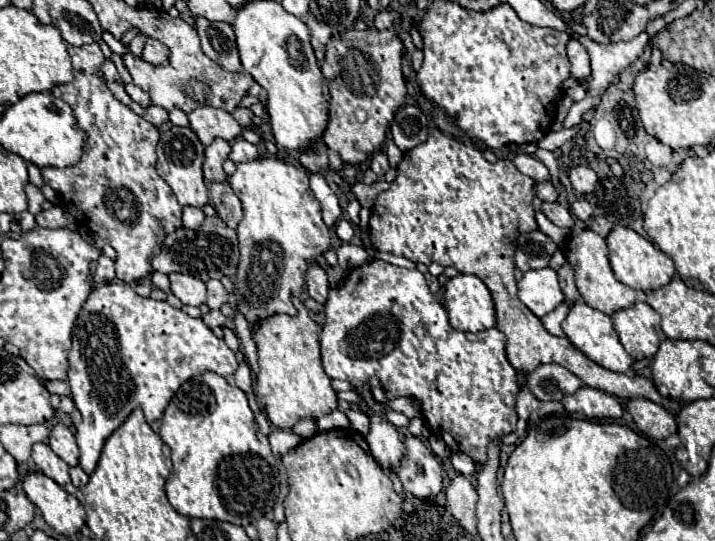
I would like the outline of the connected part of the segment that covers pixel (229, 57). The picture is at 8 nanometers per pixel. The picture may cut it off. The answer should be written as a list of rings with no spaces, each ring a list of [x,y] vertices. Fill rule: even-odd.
[[[197,17],[197,33],[201,37],[201,47],[203,53],[221,65],[225,71],[241,71],[241,61],[239,61],[239,51],[235,43],[235,33],[229,23],[213,23],[207,21],[205,17]]]

